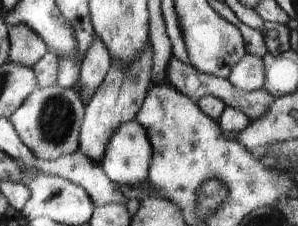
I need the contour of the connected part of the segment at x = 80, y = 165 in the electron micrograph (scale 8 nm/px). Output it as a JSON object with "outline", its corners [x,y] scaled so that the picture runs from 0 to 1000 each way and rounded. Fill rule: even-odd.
{"outline":[[[272,664],[181,708],[124,695],[121,726],[124,761],[141,774],[195,770],[272,823],[295,854],[319,920],[362,898],[426,894],[426,876],[393,841],[342,739],[275,681]]]}

